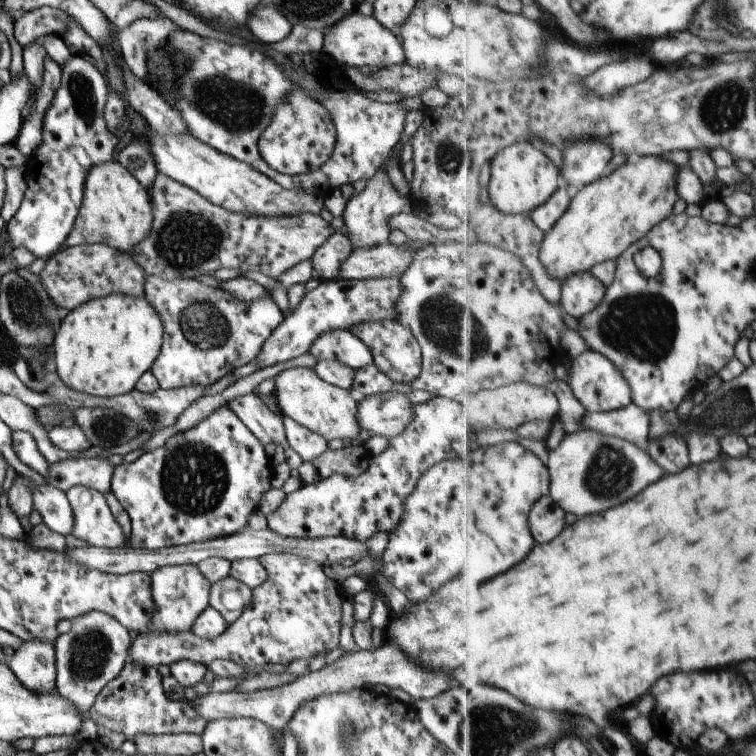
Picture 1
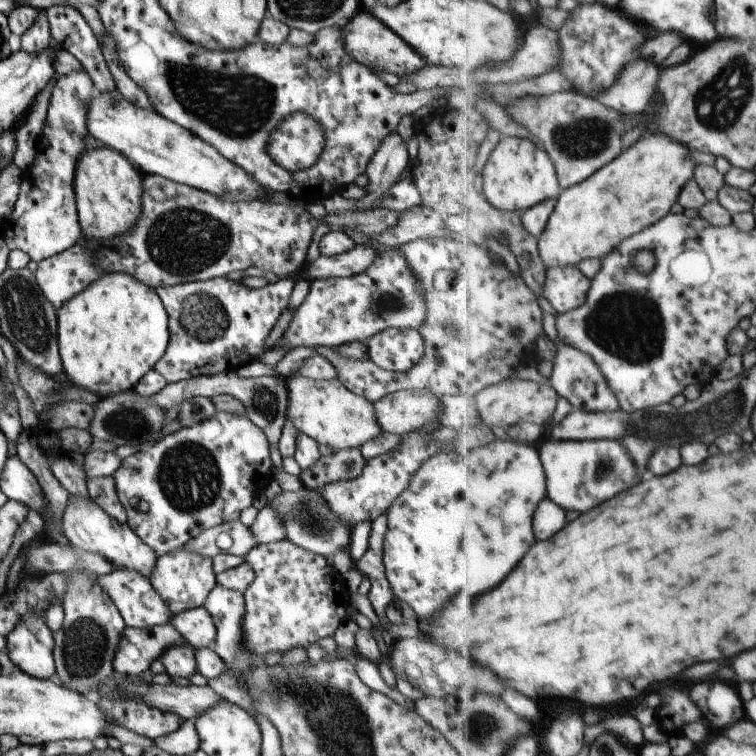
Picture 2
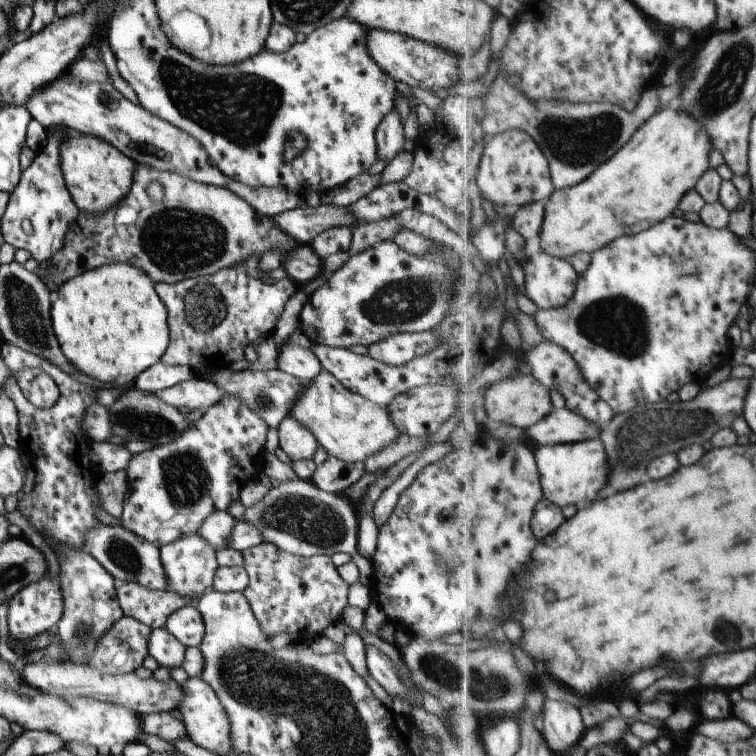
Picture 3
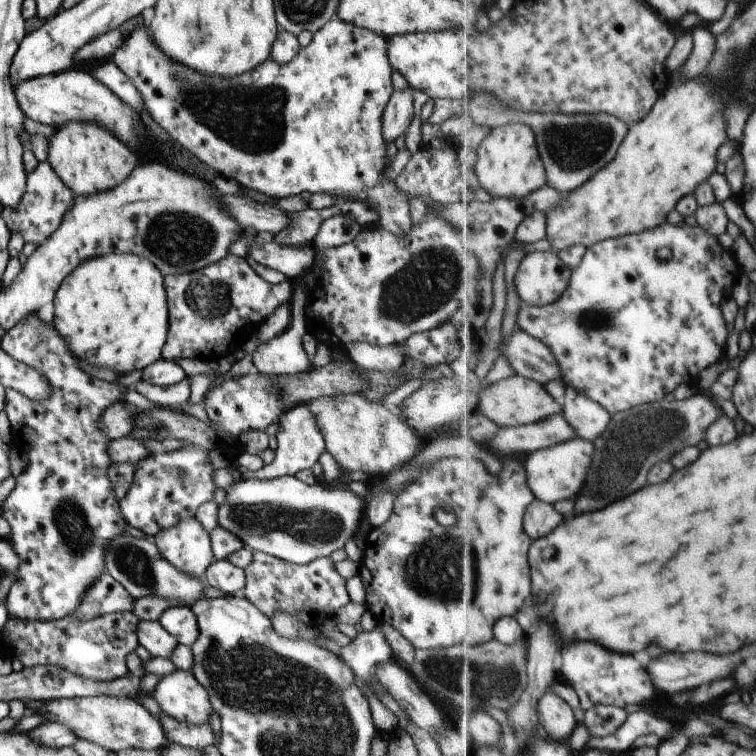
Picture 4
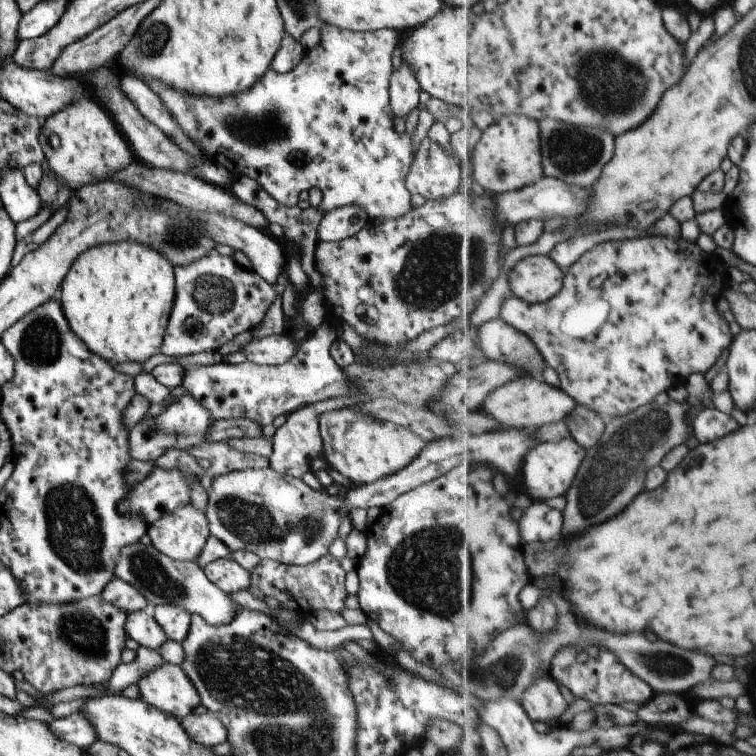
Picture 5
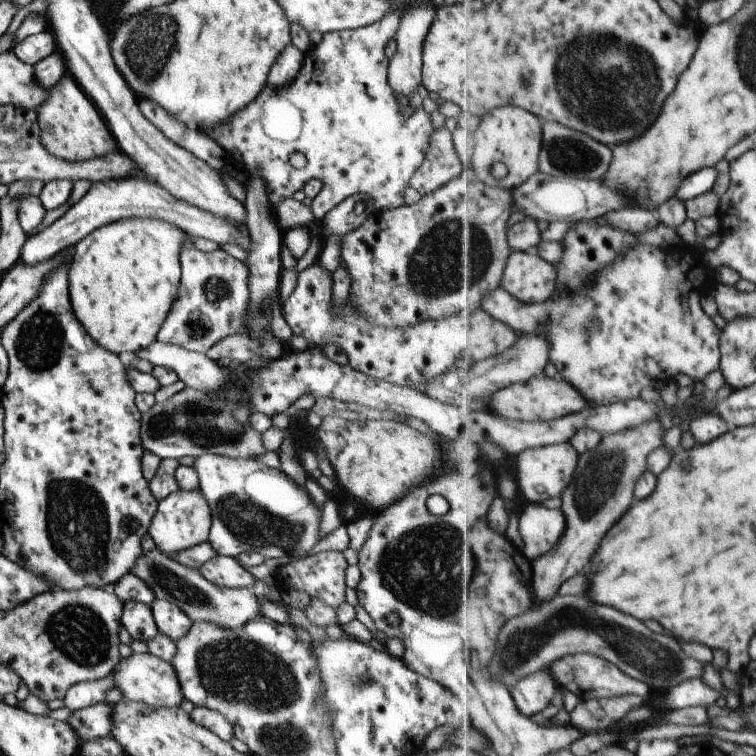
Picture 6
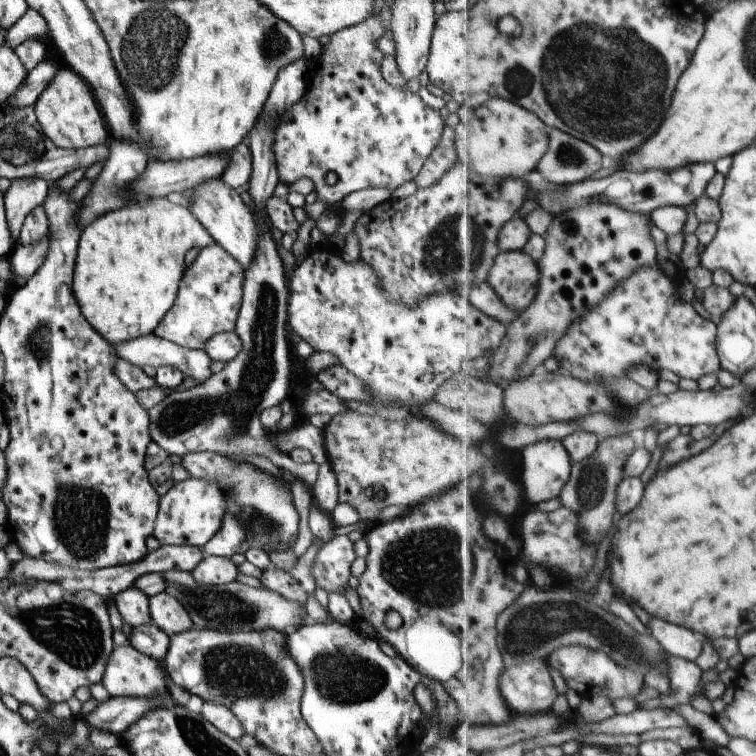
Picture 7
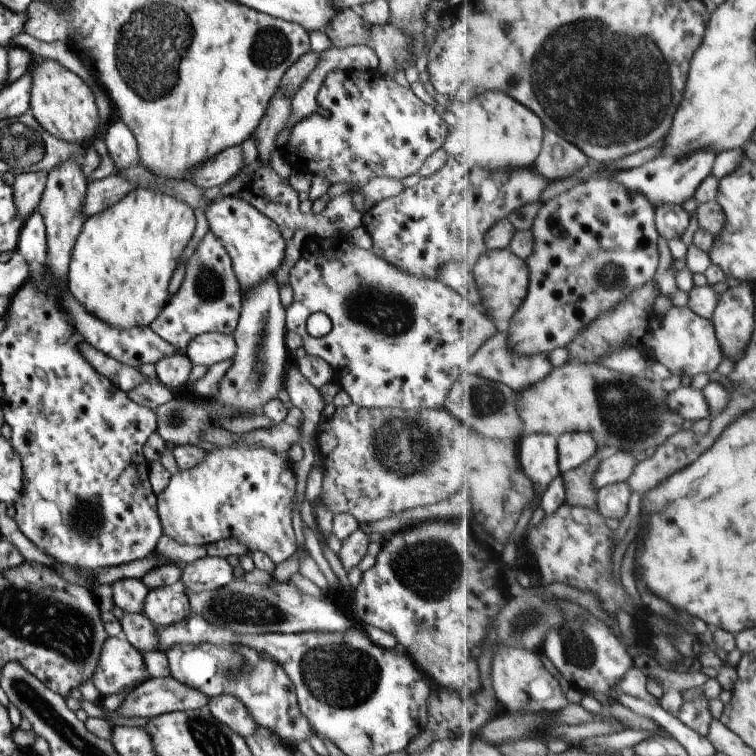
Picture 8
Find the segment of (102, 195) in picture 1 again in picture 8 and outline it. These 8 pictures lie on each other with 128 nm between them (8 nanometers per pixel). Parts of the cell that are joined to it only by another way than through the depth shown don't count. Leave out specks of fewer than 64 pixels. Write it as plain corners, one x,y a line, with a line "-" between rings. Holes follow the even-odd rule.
33,56
28,72
31,74
29,109
41,128
63,142
90,144
99,126
94,96
85,82
61,64
38,56

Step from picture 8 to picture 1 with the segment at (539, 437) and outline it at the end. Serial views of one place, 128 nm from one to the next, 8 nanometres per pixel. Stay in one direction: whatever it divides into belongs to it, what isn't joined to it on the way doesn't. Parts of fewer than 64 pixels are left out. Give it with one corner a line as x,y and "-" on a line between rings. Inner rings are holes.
584,428
577,433
566,433
557,448
548,450
548,455
550,496
566,512
577,516
597,514
623,504
665,476
663,468
653,462
647,451
627,440

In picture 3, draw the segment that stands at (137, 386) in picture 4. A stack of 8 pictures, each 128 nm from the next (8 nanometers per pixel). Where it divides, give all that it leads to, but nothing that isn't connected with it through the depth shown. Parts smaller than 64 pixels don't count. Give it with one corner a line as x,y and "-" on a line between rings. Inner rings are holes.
195,377
173,387
165,388
154,395
165,405
175,409
184,406
192,410
211,407
222,398
223,392
213,383

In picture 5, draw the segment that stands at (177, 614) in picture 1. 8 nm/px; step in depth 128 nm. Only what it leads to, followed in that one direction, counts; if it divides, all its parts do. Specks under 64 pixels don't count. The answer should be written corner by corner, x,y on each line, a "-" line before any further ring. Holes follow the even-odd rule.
190,502
150,523
146,528
146,534
151,539
153,548
170,560
193,562
210,536
204,512
195,509

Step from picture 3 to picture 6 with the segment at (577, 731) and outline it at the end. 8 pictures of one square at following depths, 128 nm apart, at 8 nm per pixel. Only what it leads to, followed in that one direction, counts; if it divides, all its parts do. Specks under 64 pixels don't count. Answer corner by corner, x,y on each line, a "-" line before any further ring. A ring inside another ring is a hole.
545,669
533,672
527,678
520,680
512,690
512,694
517,706
525,716
535,716
551,704
553,696
559,688
552,673

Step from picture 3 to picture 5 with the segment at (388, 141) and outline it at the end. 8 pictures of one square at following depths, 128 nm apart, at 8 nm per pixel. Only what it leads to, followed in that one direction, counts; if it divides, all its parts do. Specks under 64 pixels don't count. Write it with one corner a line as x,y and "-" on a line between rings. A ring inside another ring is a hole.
402,61
401,65
392,71
388,81
389,105
394,118
405,118
412,108
417,107
420,91
412,68

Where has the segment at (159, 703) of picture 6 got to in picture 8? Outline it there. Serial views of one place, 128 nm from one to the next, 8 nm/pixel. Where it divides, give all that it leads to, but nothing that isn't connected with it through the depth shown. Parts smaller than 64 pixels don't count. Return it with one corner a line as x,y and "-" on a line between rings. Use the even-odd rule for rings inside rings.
121,636
105,638
90,678
100,696
121,693
149,678
142,653

